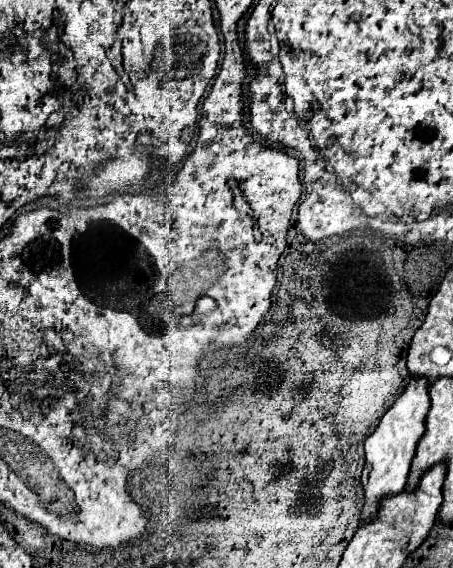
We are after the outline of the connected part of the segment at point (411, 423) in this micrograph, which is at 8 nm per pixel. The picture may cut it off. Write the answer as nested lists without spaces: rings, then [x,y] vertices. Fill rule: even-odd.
[[[413,376],[407,384],[405,392],[397,398],[397,402],[385,412],[375,432],[365,440],[365,470],[361,476],[361,484],[365,490],[365,506],[361,518],[371,518],[375,510],[379,510],[379,500],[391,494],[403,492],[411,468],[411,460],[417,448],[419,438],[425,432],[425,416],[431,408],[427,378]]]

